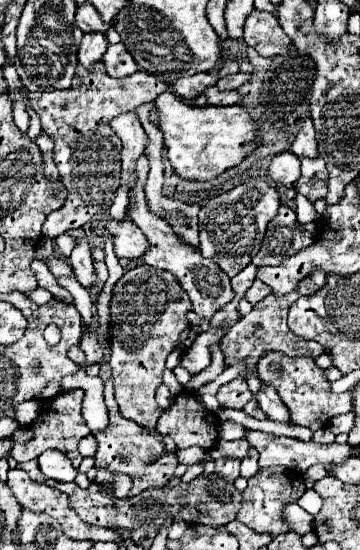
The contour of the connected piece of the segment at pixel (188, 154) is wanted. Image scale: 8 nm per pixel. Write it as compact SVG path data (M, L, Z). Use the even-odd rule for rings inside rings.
M163 92L155 98L157 112L151 120L161 126L165 134L167 158L173 170L183 180L213 180L229 168L235 168L243 158L247 158L257 146L257 126L243 106L205 106L195 108L185 104L179 96Z

